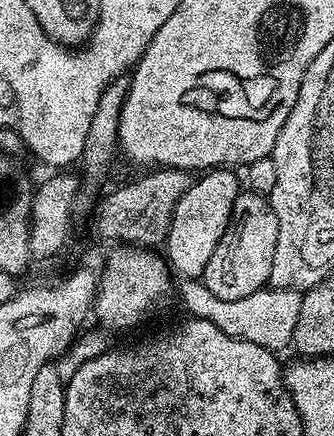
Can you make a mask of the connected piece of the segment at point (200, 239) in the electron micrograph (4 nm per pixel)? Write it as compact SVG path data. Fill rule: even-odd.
M229 167L202 172L194 180L187 195L179 199L169 220L169 230L163 242L167 264L176 276L178 273L178 278L204 278L207 263L211 263L211 255L215 255L215 247L219 247L219 239L223 239L223 231L229 225L231 207L235 207L235 199L243 191L242 182L237 182L237 177L233 173L236 172Z

